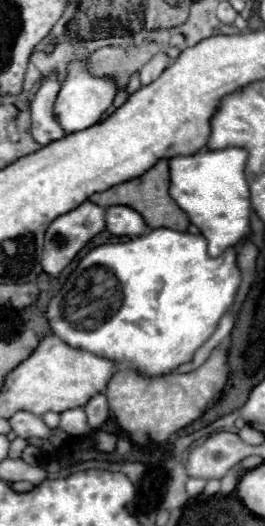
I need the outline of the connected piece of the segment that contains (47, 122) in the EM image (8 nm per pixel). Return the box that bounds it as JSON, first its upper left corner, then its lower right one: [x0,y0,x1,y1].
[32,75,66,145]

